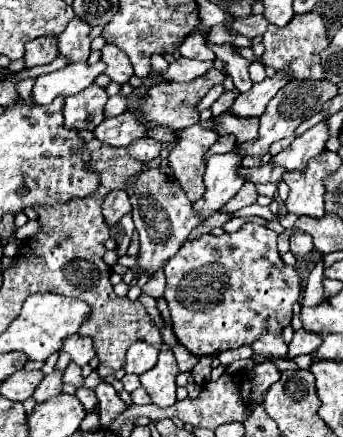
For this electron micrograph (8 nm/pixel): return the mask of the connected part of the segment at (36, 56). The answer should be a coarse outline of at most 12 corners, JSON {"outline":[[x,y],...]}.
{"outline":[[42,36],[26,44],[26,68],[58,56],[56,38]]}

